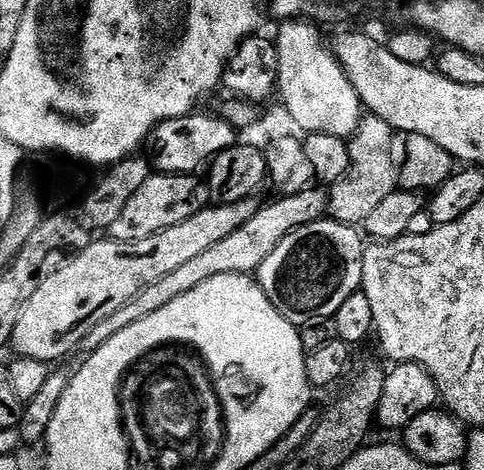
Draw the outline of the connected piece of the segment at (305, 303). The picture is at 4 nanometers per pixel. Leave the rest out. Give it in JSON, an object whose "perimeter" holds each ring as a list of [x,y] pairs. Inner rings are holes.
{"perimeter":[[[332,220],[307,224],[288,234],[279,244],[279,248],[275,248],[275,252],[271,252],[267,260],[263,260],[263,264],[255,271],[255,281],[261,285],[267,300],[271,300],[278,312],[298,328],[308,326],[314,320],[332,319],[333,314],[339,312],[343,300],[361,290],[365,246],[361,242],[362,235],[357,233],[354,227]]]}

